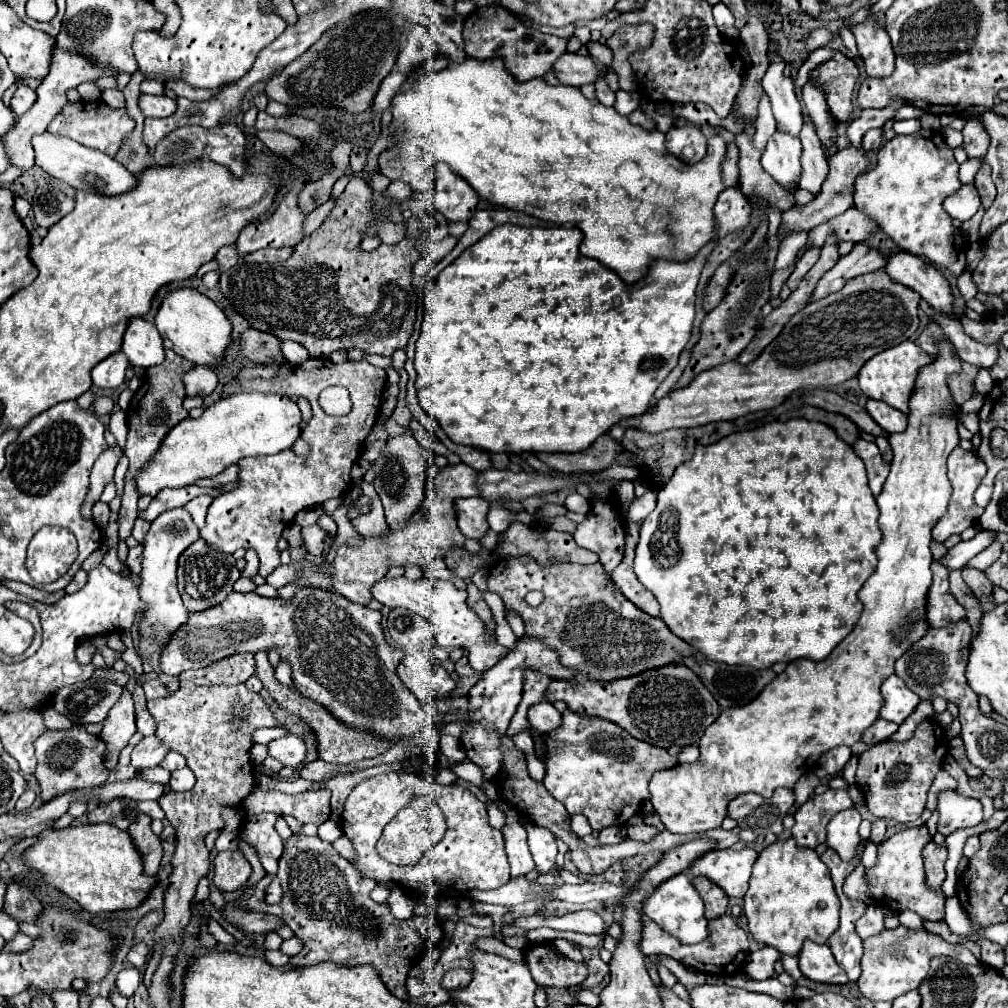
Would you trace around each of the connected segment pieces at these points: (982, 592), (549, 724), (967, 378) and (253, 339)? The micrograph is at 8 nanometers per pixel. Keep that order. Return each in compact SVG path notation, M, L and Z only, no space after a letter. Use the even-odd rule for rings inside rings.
M963 569L963 581L969 585L969 589L973 591L973 595L977 597L977 599L983 599L983 601L987 601L987 609L983 609L983 611L991 611L995 605L991 603L991 589L993 589L993 585L991 585L991 581L985 577L985 573L983 571L977 571L977 569Z
M547 701L531 705L527 711L527 719L537 733L549 733L561 725L561 713Z
M963 363L963 371L949 379L949 387L951 387L951 393L957 401L957 405L963 405L967 399L971 399L975 375L977 375L977 367L973 367L969 363Z
M257 329L243 331L239 339L241 355L251 365L283 365L285 355L281 353L281 341L271 335Z

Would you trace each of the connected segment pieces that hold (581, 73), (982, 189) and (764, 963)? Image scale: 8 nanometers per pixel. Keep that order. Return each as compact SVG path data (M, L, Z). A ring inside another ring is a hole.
M581 53L561 55L557 63L553 65L553 69L555 69L557 79L563 85L571 85L571 87L583 87L599 79L599 69L595 61L589 55L581 55Z
M983 163L977 177L975 177L975 187L981 195L981 205L987 209L993 199L995 199L995 185L993 185L993 179L991 179L991 167L989 163Z
M763 947L761 951L749 953L749 957L745 959L743 969L753 979L759 979L759 981L769 979L773 975L773 963L777 959L779 959L779 951L775 951L775 947Z

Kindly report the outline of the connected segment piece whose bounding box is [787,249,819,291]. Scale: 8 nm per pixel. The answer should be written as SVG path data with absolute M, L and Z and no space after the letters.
M809 249L809 251L797 261L793 273L791 273L789 279L787 279L787 287L789 287L791 291L795 291L795 287L797 287L799 281L803 279L803 275L805 275L805 273L813 267L813 263L817 261L817 257L819 257L819 249Z

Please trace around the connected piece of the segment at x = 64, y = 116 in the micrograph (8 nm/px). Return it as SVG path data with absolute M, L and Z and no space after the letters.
M77 101L77 103L67 103L63 107L63 111L49 123L47 131L53 135L69 137L85 147L93 147L93 149L99 149L99 151L115 157L119 147L127 139L127 135L133 131L133 127L135 127L135 121L127 115L125 109L111 109L103 101L95 101L95 103Z

